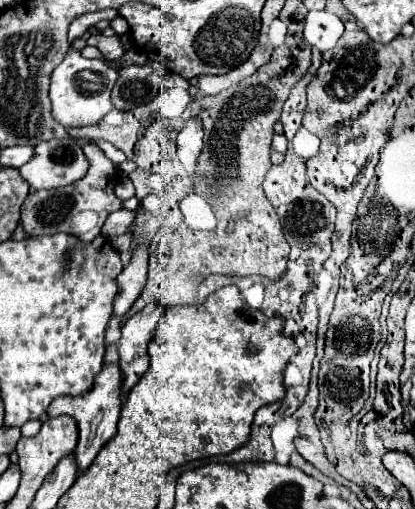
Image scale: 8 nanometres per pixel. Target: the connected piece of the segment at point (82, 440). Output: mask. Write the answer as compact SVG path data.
M118 361L104 365L104 369L96 375L94 385L90 391L82 395L60 395L56 397L48 407L48 417L58 415L70 415L78 425L78 445L76 445L76 461L78 469L86 471L90 463L94 461L96 453L102 449L104 443L108 443L116 435L116 423L122 409L122 371Z

